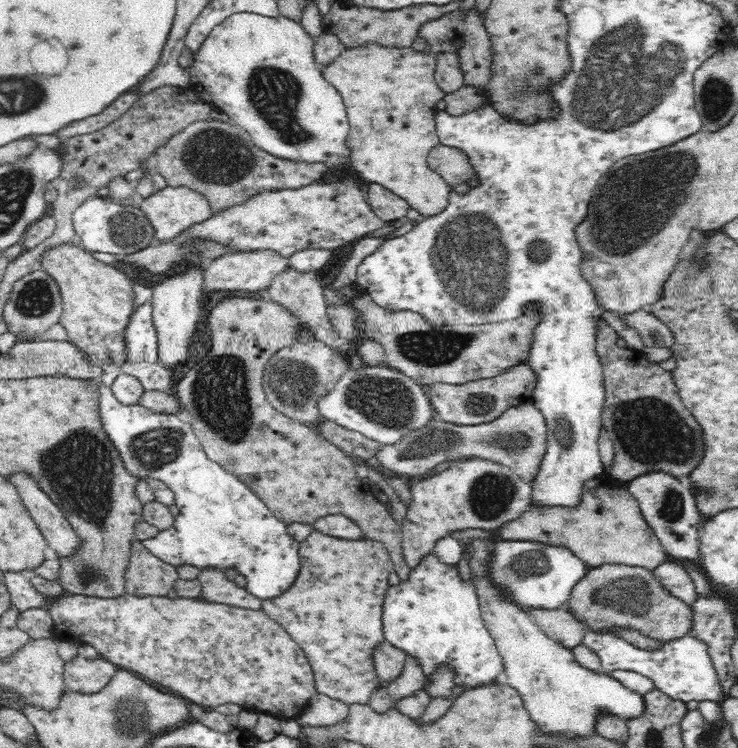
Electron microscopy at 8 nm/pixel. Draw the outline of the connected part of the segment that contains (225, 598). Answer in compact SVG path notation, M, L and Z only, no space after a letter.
M220 565L201 566L197 580L200 583L198 599L202 602L258 612L263 610L262 601L250 594L246 588L238 588L235 582L226 576L224 567L220 567Z

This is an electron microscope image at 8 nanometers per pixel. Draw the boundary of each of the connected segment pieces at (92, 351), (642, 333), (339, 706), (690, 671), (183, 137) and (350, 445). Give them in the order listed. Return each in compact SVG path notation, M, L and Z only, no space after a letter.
M65 244L46 252L41 264L60 287L63 309L59 323L68 333L67 342L96 365L100 360L112 362L112 350L126 346L127 328L139 310L132 278L92 257L88 250Z
M645 308L630 314L618 314L618 318L626 330L636 332L644 347L670 348L674 344L668 328L652 315L648 315Z
M318 693L295 718L299 723L329 727L346 720L348 715L349 704Z
M585 629L581 645L595 654L606 673L624 670L640 674L648 678L656 690L668 695L672 700L687 703L694 700L712 701L719 697L715 672L704 645L689 634L660 641L656 648L638 648L616 636L602 635L596 630Z
M206 117L191 121L191 123L176 133L166 146L158 149L153 154L151 167L153 171L161 174L168 185L187 186L198 192L204 193L212 205L212 212L224 208L226 205L239 203L254 193L267 190L295 189L316 182L330 170L323 164L304 164L303 162L285 162L273 158L260 148L254 146L249 139L249 134L234 123L225 123L218 119Z
M324 419L312 423L311 426L313 426L324 439L331 441L351 456L364 457L364 459L367 459L372 455L376 455L381 445L377 444L374 440L365 438L359 432L348 430Z

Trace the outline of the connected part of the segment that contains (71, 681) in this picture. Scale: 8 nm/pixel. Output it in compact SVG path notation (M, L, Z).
M76 655L65 664L65 681L70 691L78 694L96 694L104 690L119 667L108 659L86 658Z

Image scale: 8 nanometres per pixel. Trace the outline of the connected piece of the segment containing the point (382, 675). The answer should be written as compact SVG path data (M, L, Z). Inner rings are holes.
M386 639L373 644L373 668L381 683L386 684L401 673L406 655L406 652Z

